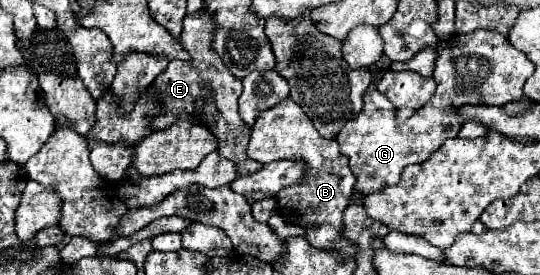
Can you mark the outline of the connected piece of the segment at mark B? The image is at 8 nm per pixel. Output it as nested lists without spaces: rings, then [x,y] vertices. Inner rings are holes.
[[[287,97],[273,109],[267,109],[259,115],[251,131],[247,155],[263,165],[279,159],[303,161],[307,165],[307,171],[301,183],[285,187],[275,195],[279,213],[293,225],[305,227],[305,239],[315,249],[333,249],[343,253],[341,259],[355,259],[357,245],[349,243],[341,233],[343,211],[349,205],[355,189],[355,175],[349,169],[347,157],[345,161],[339,161],[343,153],[339,151],[339,143],[335,139],[323,139],[313,127],[313,121],[303,113],[303,109]]]

